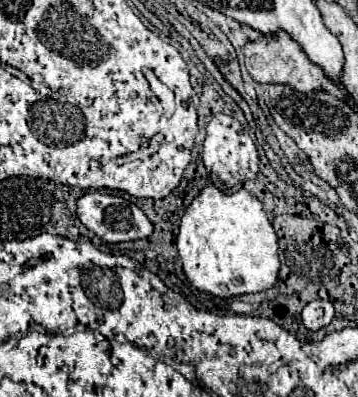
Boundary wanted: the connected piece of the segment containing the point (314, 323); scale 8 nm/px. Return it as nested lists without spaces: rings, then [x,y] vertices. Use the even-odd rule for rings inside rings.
[[[313,300],[309,302],[303,312],[301,312],[301,322],[307,330],[319,330],[323,326],[327,326],[335,316],[335,310],[333,310],[333,304],[331,302],[325,302],[325,300]]]

